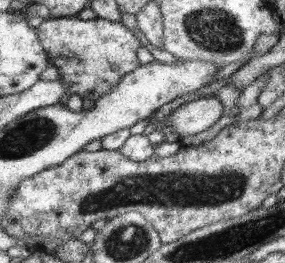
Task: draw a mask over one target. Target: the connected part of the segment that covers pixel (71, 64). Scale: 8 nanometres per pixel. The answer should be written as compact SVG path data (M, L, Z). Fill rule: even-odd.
M79 16L48 18L39 24L37 37L49 57L49 64L60 74L60 80L68 82L68 89L60 102L66 104L70 96L79 94L87 100L97 100L111 92L122 81L125 74L140 66L137 49L141 40L135 37L122 23L110 22L94 16L82 19Z

